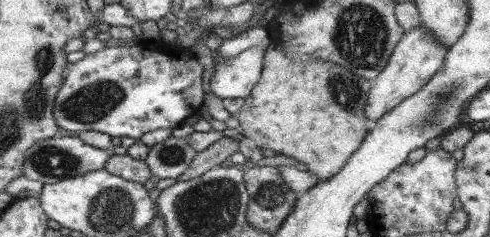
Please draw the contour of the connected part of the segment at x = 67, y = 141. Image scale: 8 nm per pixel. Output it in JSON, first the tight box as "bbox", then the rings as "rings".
{"bbox":[22,135,111,185],"rings":[[[56,135],[50,139],[37,141],[26,151],[22,173],[28,179],[40,181],[44,185],[53,184],[57,181],[64,181],[66,178],[102,170],[110,157],[111,151],[92,147],[84,143],[78,136]]]}

